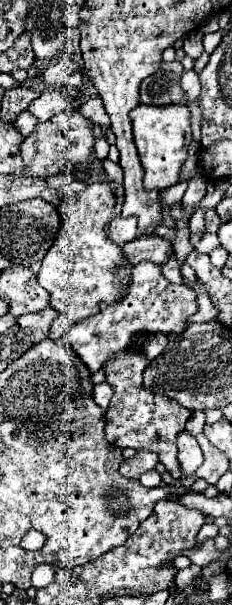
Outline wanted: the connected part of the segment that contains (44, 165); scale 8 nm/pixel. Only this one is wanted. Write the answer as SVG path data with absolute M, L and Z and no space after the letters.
M61 112L55 118L37 124L35 130L21 142L21 156L25 158L25 174L19 174L19 176L47 178L47 176L59 172L61 166L65 166L69 160L75 164L85 162L89 158L89 154L93 152L93 144L95 144L91 126L93 126L93 122L87 120L85 116L81 116L79 112L75 112L75 114Z

